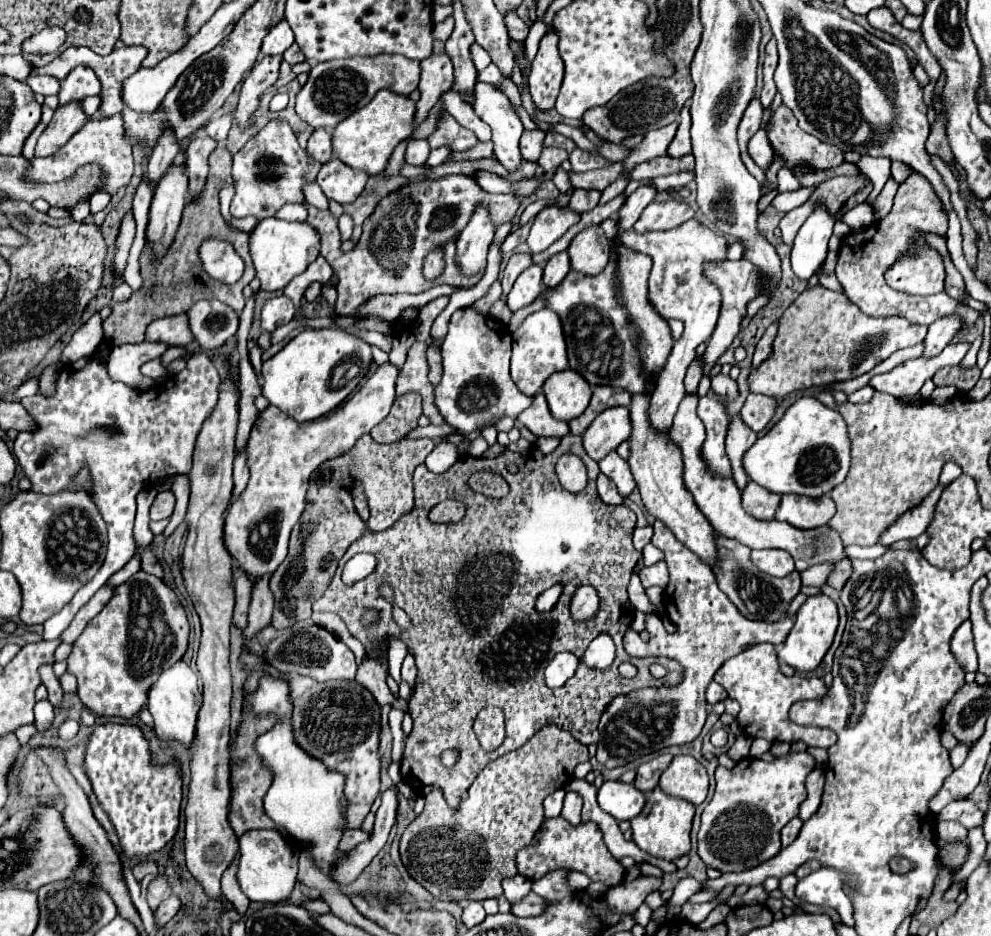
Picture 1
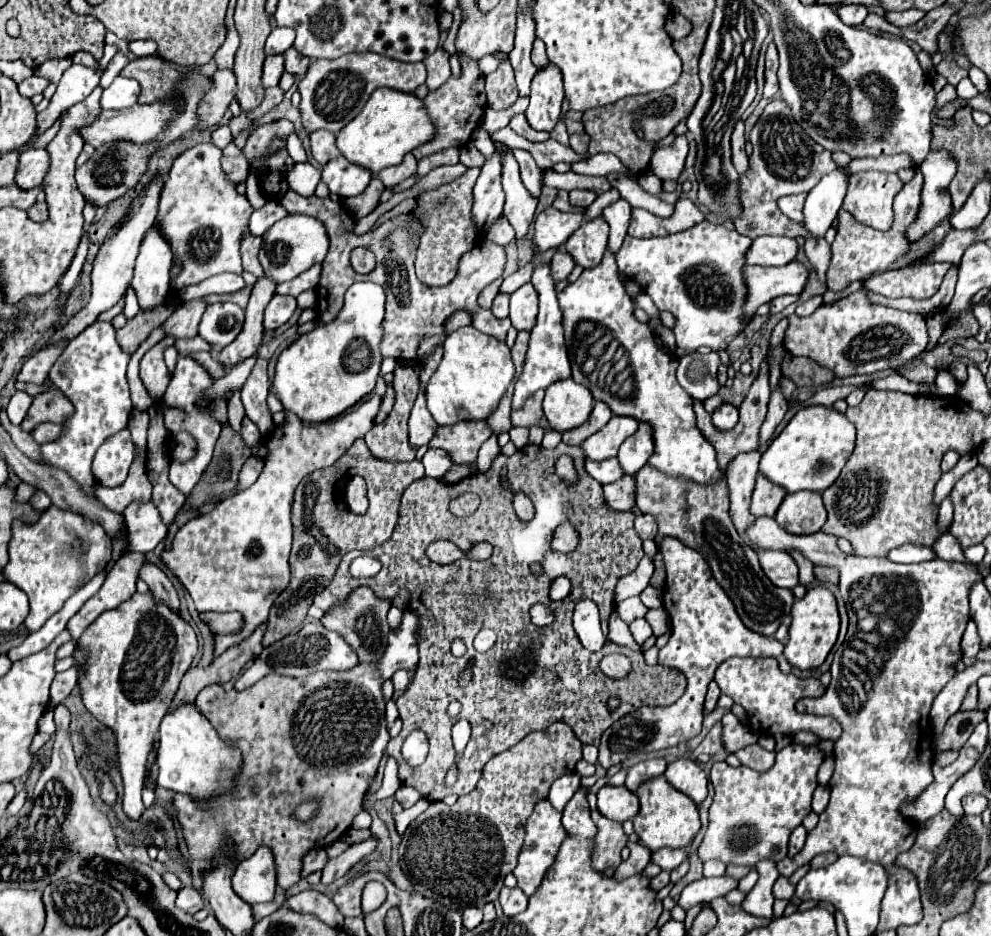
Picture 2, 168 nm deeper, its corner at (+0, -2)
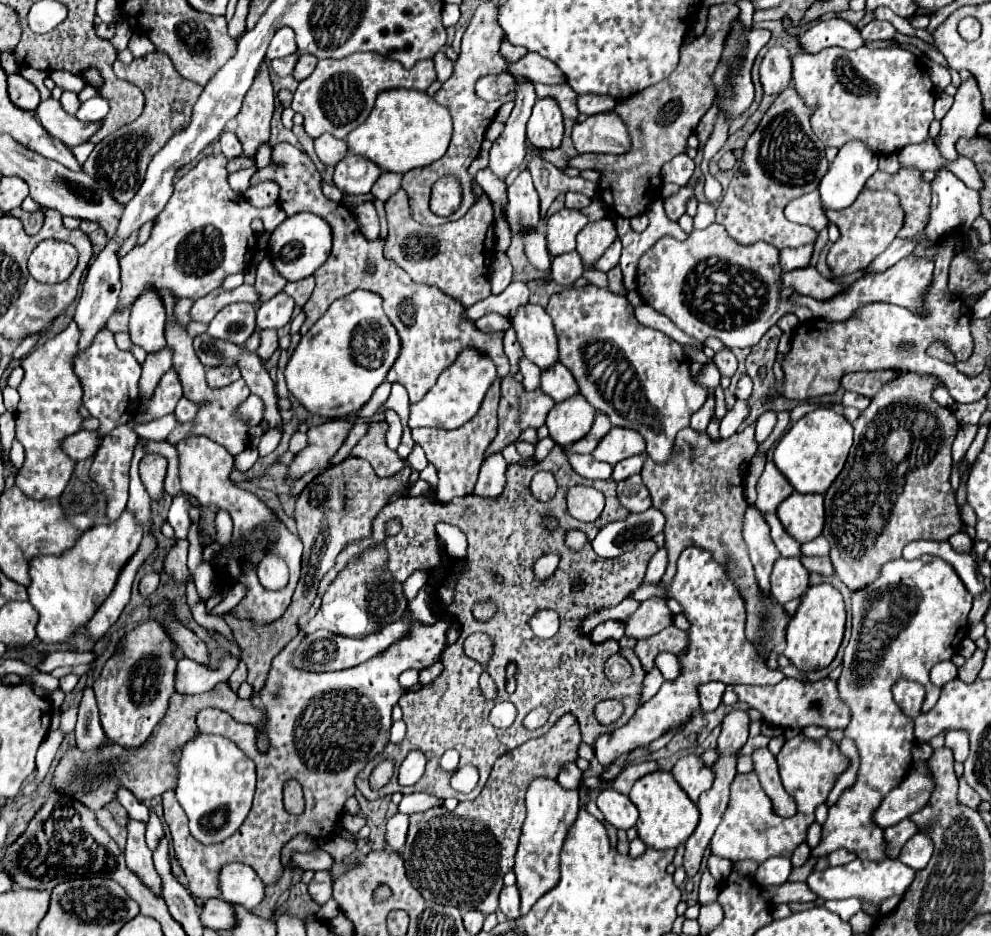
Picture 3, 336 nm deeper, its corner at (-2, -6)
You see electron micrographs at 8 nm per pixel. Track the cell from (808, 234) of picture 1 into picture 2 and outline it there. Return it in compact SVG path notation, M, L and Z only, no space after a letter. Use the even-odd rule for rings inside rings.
M838 167L836 171L824 175L808 193L804 205L804 225L814 237L824 237L834 223L848 189L848 177L850 173L846 173L846 167Z

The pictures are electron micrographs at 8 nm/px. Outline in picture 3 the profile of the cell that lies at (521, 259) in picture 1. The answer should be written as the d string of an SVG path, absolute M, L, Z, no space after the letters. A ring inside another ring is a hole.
M488 313L488 315L484 315L484 317L480 317L476 321L476 327L480 331L498 331L498 329L504 329L506 331L506 329L512 327L512 323L510 323L508 317L500 315L500 313Z

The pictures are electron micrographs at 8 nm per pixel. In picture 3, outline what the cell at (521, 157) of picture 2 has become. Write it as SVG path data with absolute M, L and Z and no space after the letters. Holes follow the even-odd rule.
M528 169L520 171L516 181L508 187L508 211L510 229L514 235L520 233L520 225L538 225L540 221L540 200Z

